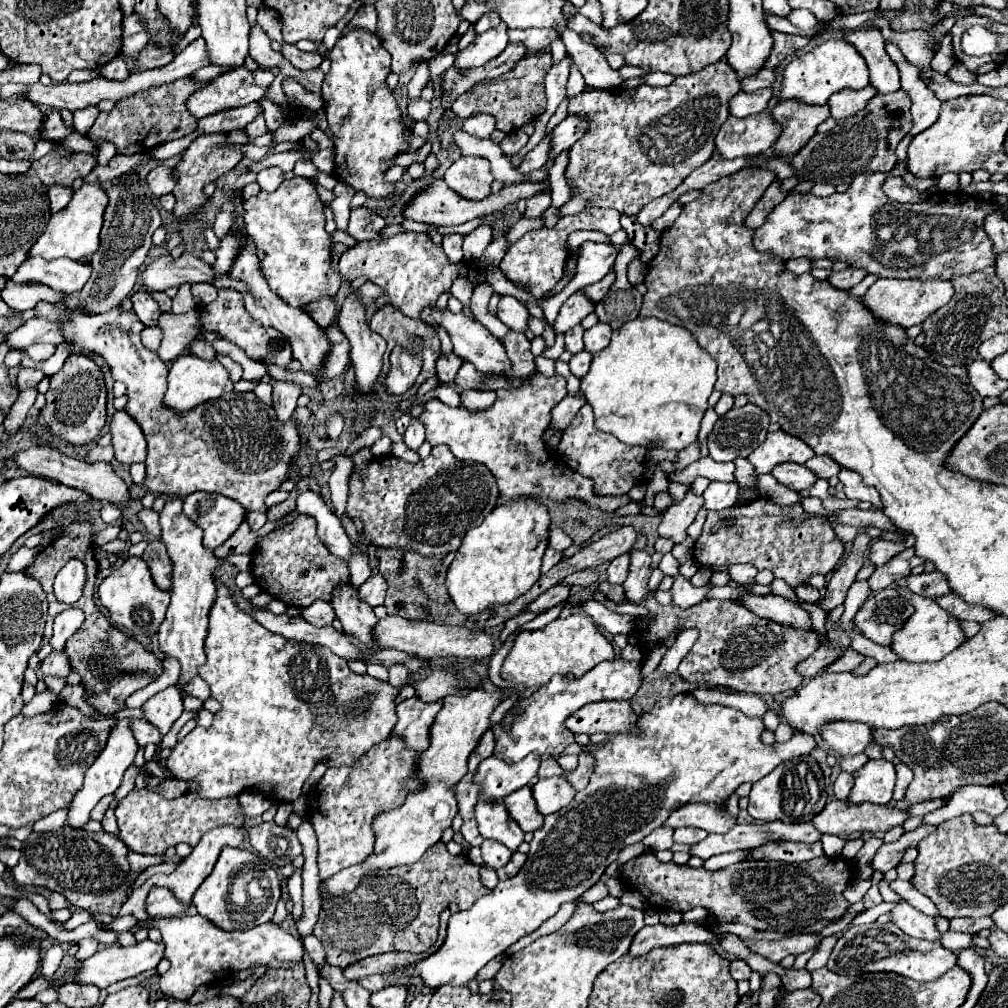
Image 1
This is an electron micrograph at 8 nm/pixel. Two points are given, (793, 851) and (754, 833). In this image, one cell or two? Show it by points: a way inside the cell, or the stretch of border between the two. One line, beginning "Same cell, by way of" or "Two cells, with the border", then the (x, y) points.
Two cells, with the border (748, 851), (749, 849), (763, 846), (764, 844), (766, 844), (766, 842), (771, 841), (805, 842), (808, 844), (820, 841)

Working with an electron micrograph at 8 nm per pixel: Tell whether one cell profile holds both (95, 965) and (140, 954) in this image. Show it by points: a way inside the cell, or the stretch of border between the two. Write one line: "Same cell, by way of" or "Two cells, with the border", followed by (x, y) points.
Same cell, by way of (117, 963)

